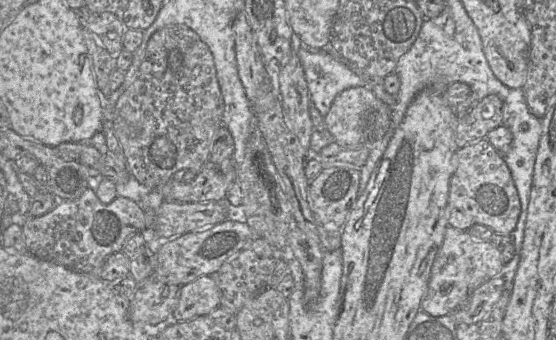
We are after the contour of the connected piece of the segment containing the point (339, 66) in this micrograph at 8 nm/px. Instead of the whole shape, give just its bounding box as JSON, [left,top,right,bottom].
[294,41,365,118]

